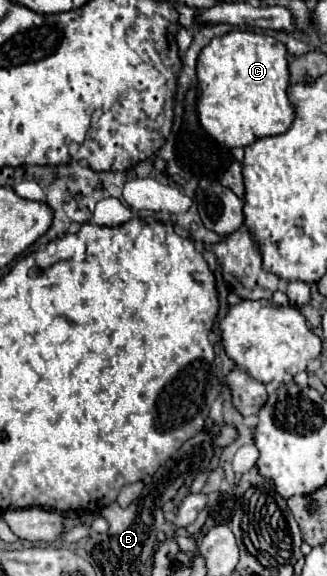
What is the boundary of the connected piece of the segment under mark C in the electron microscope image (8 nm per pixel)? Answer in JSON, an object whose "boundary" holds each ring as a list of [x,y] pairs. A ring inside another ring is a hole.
{"boundary":[[[234,30],[210,40],[210,44],[202,48],[196,66],[198,122],[206,130],[206,134],[226,148],[240,148],[252,144],[254,138],[286,132],[286,128],[290,128],[290,120],[294,120],[294,110],[290,108],[290,100],[286,100],[286,84],[290,82],[286,76],[286,64],[286,46],[266,34]]]}

